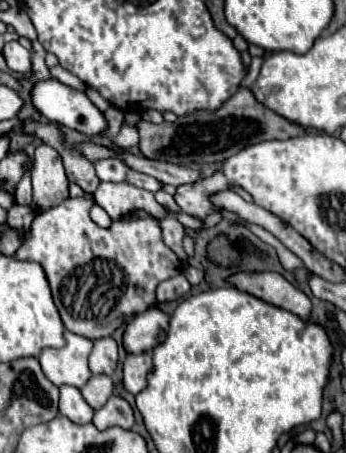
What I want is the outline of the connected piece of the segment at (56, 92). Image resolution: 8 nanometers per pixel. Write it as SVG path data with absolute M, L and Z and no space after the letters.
M53 77L37 81L31 87L31 101L43 117L63 127L85 135L99 135L105 129L105 117L83 91L63 85Z

